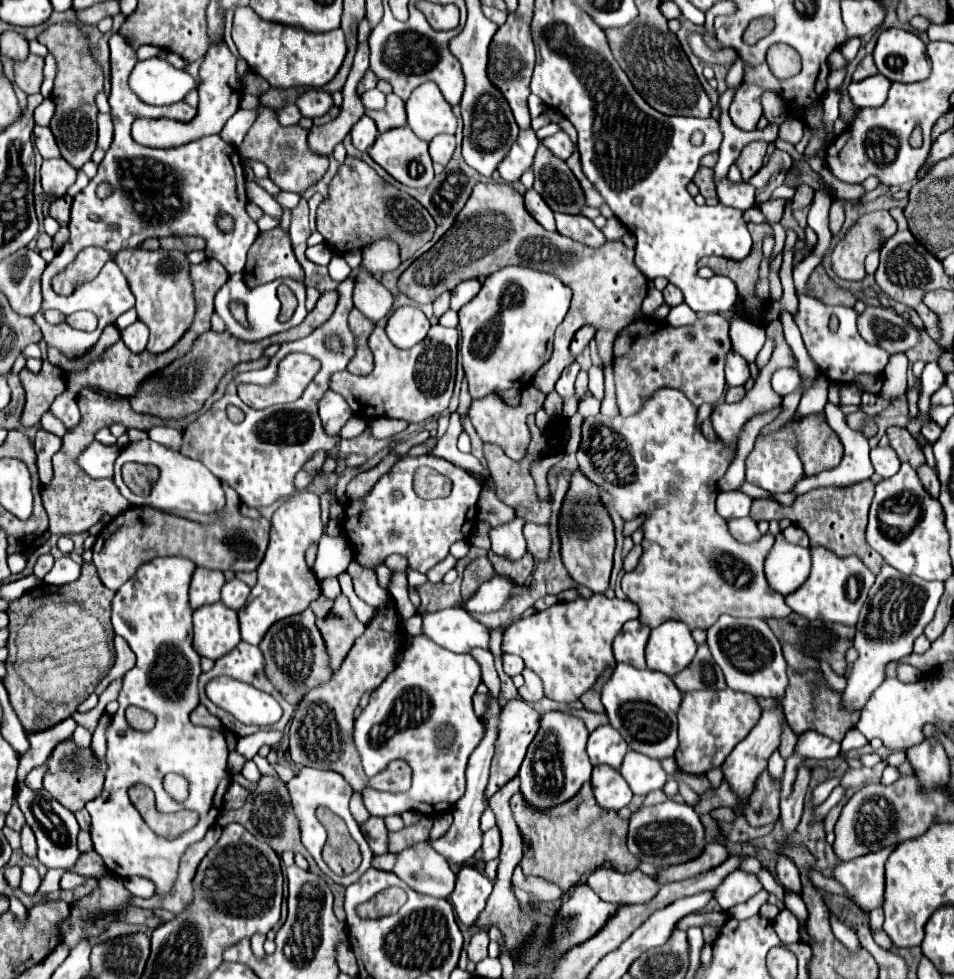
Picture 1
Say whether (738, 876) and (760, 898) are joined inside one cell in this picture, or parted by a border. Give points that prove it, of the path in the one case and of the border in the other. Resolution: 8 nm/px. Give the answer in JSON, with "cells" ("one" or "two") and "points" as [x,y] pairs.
{"cells":"two","points":[[727,913],[734,906],[747,902],[750,898],[752,898],[752,896],[755,896],[756,894],[758,894],[758,892],[761,892],[763,889]]}

